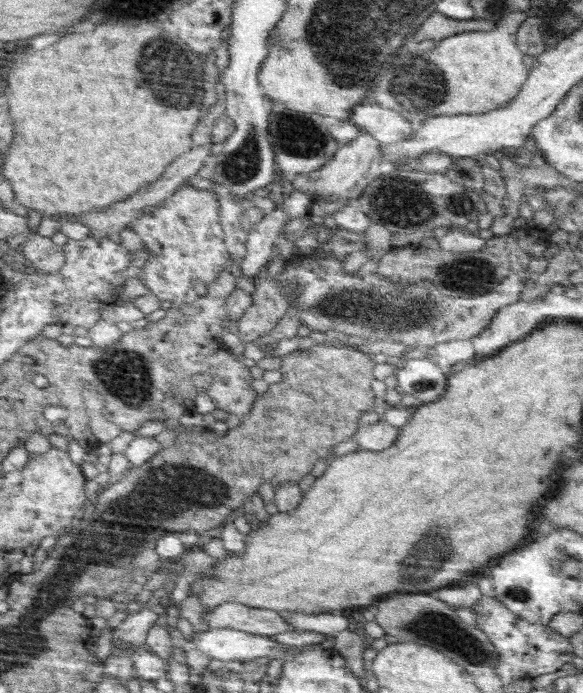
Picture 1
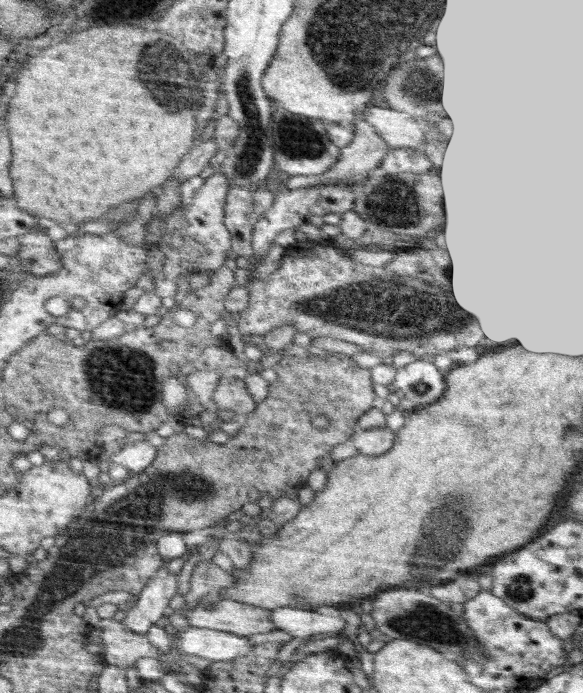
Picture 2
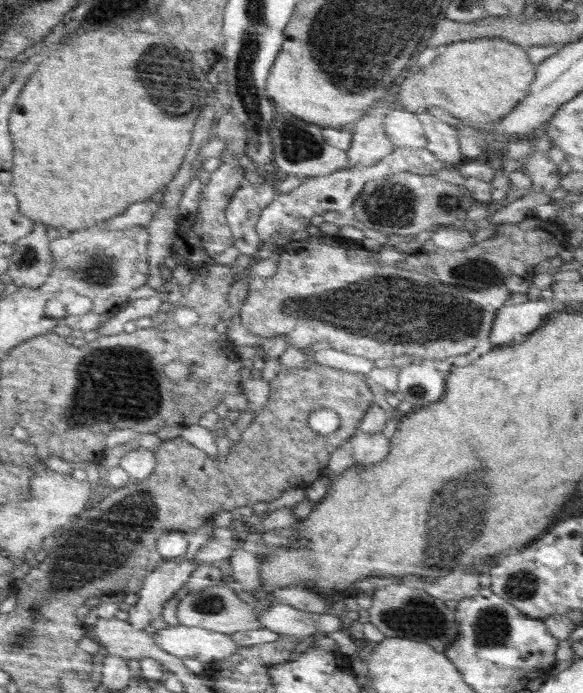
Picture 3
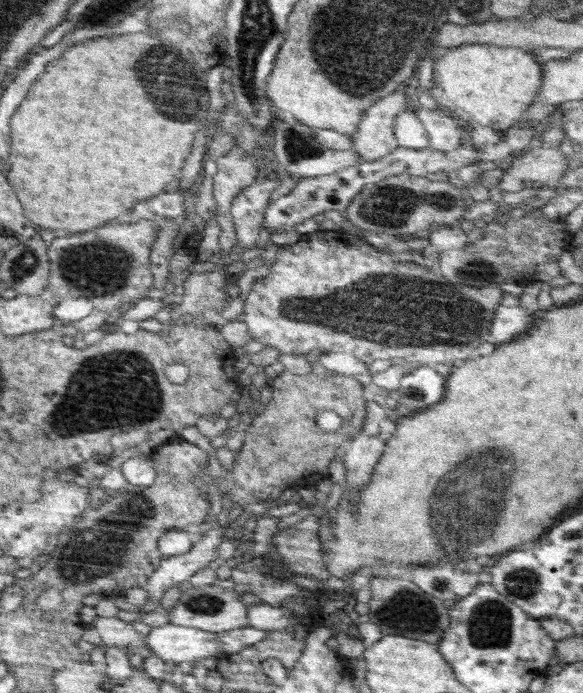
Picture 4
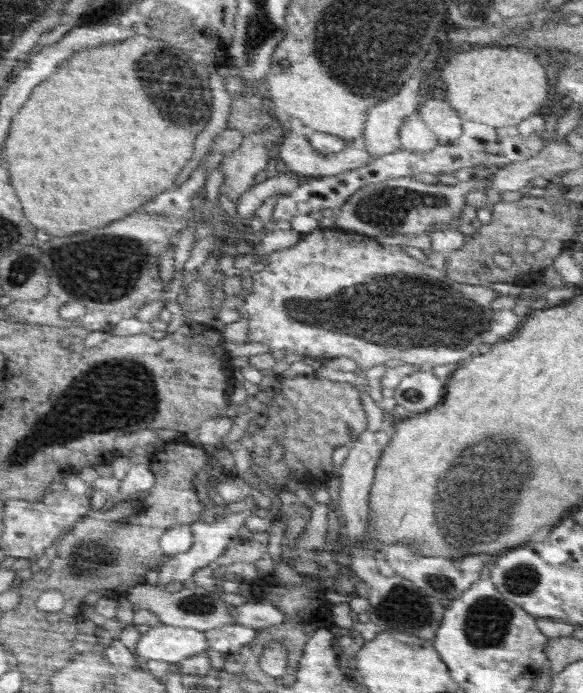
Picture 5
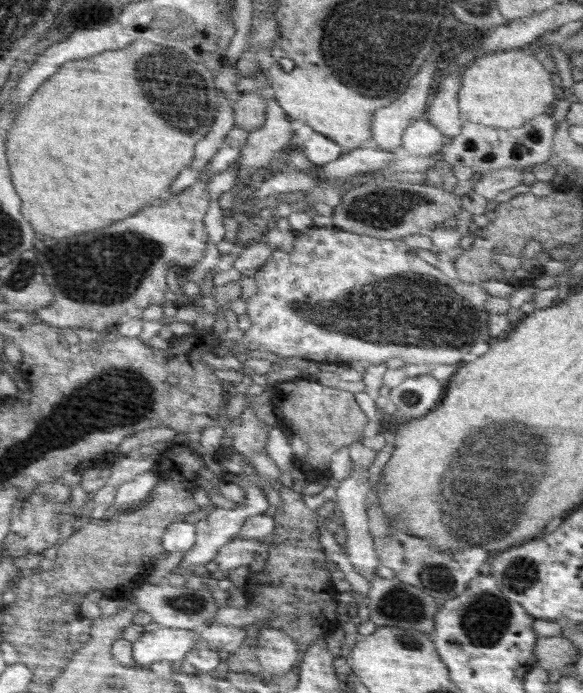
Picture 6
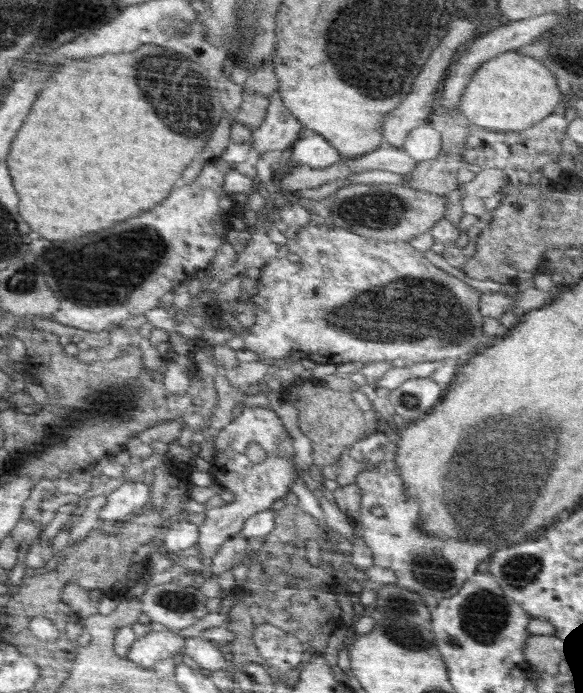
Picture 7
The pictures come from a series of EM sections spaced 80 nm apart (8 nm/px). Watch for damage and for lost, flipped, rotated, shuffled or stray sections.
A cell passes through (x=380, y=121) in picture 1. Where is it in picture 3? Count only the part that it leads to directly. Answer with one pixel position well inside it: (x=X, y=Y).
(x=404, y=129)

